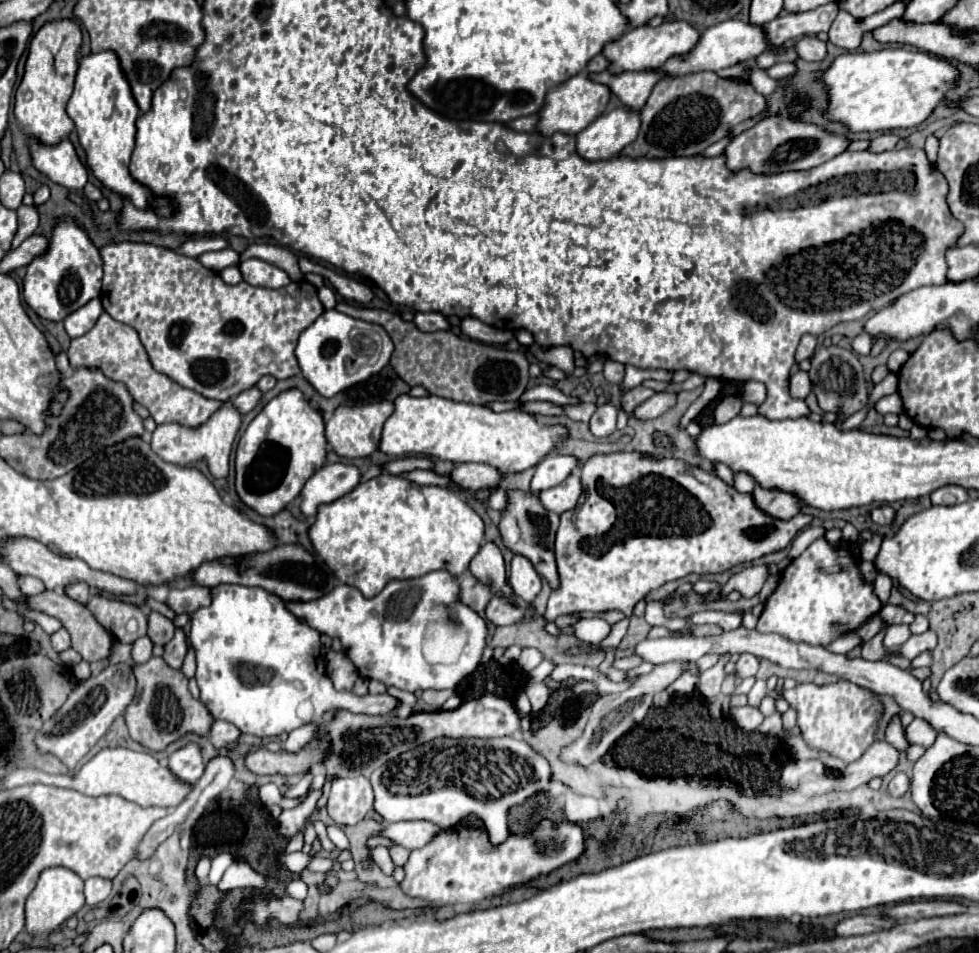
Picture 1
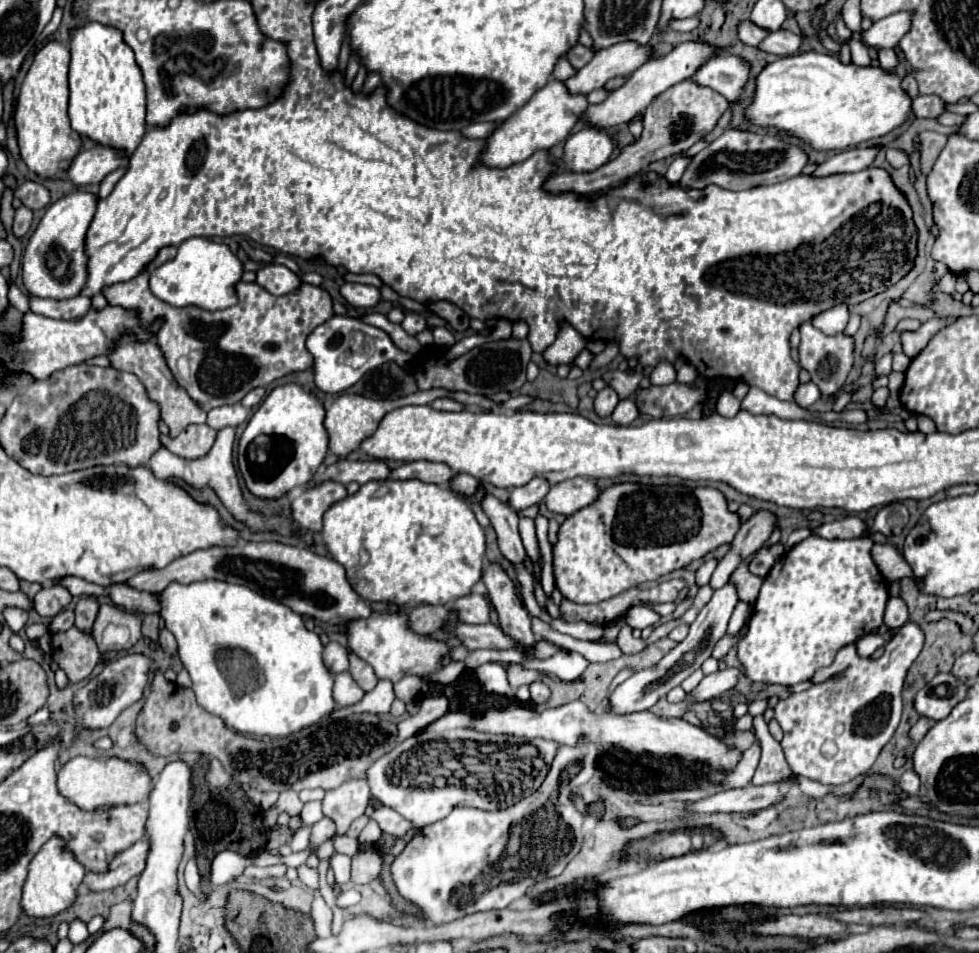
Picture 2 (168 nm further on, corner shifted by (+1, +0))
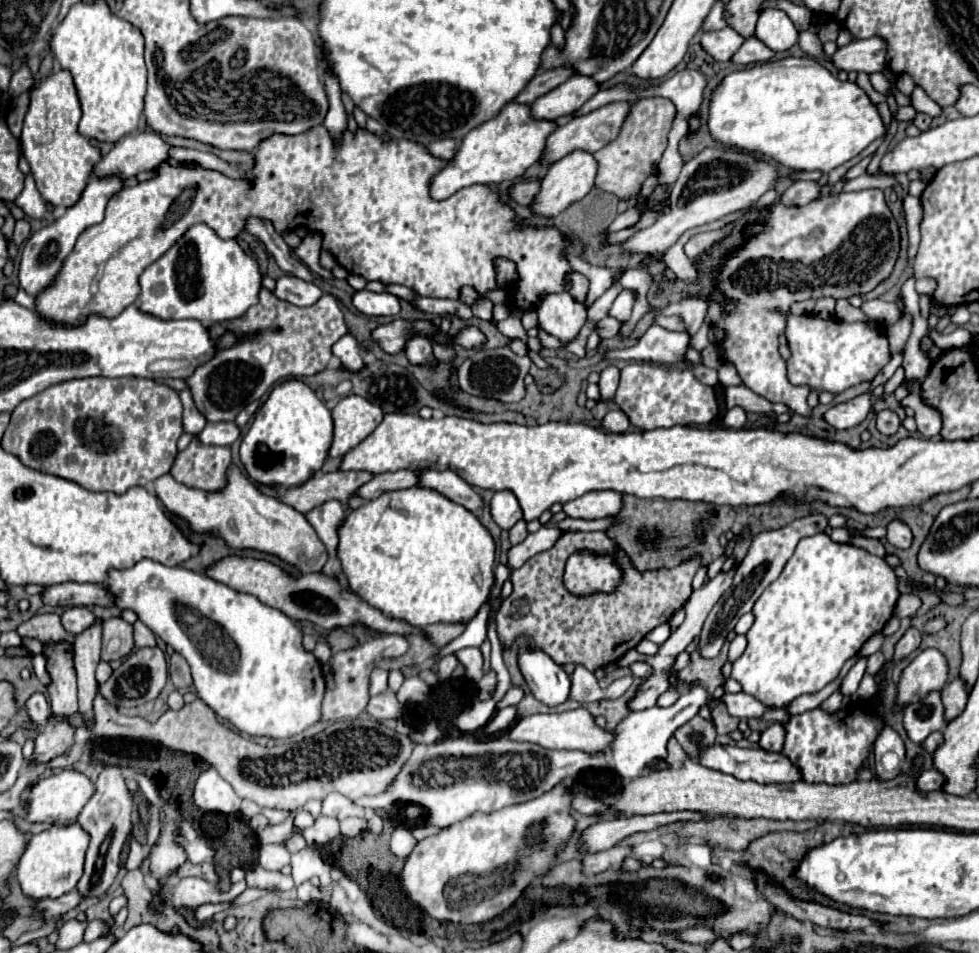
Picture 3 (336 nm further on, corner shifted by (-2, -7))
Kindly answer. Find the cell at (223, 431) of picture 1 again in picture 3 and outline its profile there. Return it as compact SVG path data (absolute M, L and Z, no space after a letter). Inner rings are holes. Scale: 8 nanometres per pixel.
M233 462L225 472L225 486L217 492L189 488L177 482L171 474L159 476L153 482L153 488L165 508L187 520L195 532L217 532L231 548L255 548L275 554L281 560L297 566L301 572L317 572L329 558L325 546L305 516L281 500L261 494L253 484L249 484L249 480ZM309 558L315 562L307 562Z

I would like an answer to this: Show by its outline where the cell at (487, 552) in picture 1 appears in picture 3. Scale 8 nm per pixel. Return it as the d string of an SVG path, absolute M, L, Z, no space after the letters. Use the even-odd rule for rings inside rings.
M521 646L517 652L521 674L537 700L547 706L557 706L569 696L569 676L567 672L551 660L543 650L533 646Z

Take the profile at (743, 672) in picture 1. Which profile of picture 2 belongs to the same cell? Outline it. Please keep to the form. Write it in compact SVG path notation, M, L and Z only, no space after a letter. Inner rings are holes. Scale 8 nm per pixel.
M724 669L724 671L716 671L712 675L706 675L698 687L688 695L690 703L702 703L702 701L710 701L714 697L720 697L724 693L728 693L730 689L734 689L738 681L738 671L736 669Z

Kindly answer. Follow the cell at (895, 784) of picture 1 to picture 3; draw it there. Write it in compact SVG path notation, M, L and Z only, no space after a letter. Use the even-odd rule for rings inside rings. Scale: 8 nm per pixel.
M925 770L921 774L917 774L915 784L921 792L931 792L931 790L941 790L941 776L937 776L937 772L933 770Z

